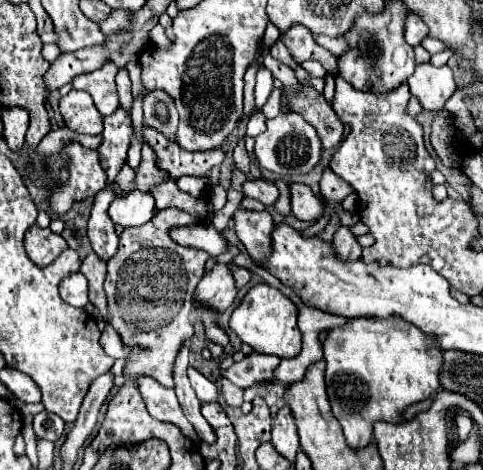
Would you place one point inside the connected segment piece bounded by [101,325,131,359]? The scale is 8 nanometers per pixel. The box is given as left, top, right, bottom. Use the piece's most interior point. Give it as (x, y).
(110, 339)

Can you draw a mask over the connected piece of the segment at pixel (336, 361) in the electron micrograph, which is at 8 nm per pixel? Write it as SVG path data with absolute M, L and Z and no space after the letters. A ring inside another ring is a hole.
M401 317L353 319L347 325L329 331L323 351L331 409L341 423L351 449L363 449L373 441L375 421L403 423L407 407L425 401L437 391L441 349L437 347L435 337L421 333L415 325L401 321Z

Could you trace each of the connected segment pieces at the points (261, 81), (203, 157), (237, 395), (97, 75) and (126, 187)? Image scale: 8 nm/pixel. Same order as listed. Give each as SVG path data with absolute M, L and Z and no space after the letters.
M261 66L256 74L256 84L254 88L255 105L261 109L266 103L272 89L273 76L269 70Z
M145 127L143 129L145 141L151 145L151 149L157 155L157 167L161 171L167 171L173 179L179 179L183 175L195 175L205 177L209 175L209 169L213 165L221 165L225 159L225 149L209 149L209 151L185 151L177 143L169 143L161 133L155 133L155 129Z
M221 379L221 391L223 391L223 397L225 401L231 405L231 407L239 407L243 403L243 389L233 385L231 381L225 381Z
M109 63L109 65L103 65L101 69L97 69L93 73L75 77L73 87L87 91L93 97L99 113L107 117L109 113L113 113L113 109L119 107L115 75L117 75L117 67L113 63Z
M125 163L115 178L122 196L128 195L134 189L134 178L135 172Z

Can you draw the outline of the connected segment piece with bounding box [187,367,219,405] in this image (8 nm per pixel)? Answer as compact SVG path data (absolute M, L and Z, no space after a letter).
M193 367L187 369L187 375L189 375L189 381L191 381L191 385L193 385L193 389L195 389L195 393L197 393L199 401L201 401L203 405L217 401L219 393L217 393L217 385L215 385L215 383L211 383L207 377L203 377L203 375L201 375L197 369L193 369Z

